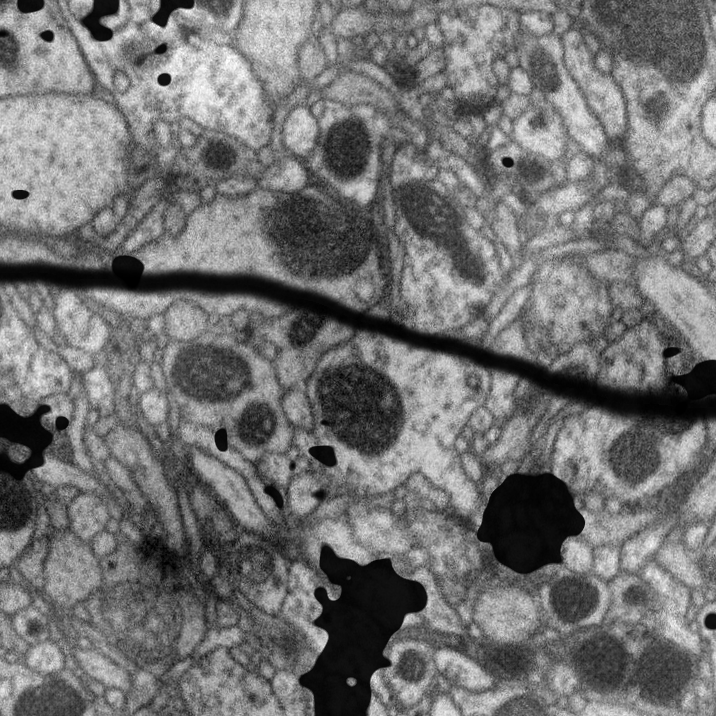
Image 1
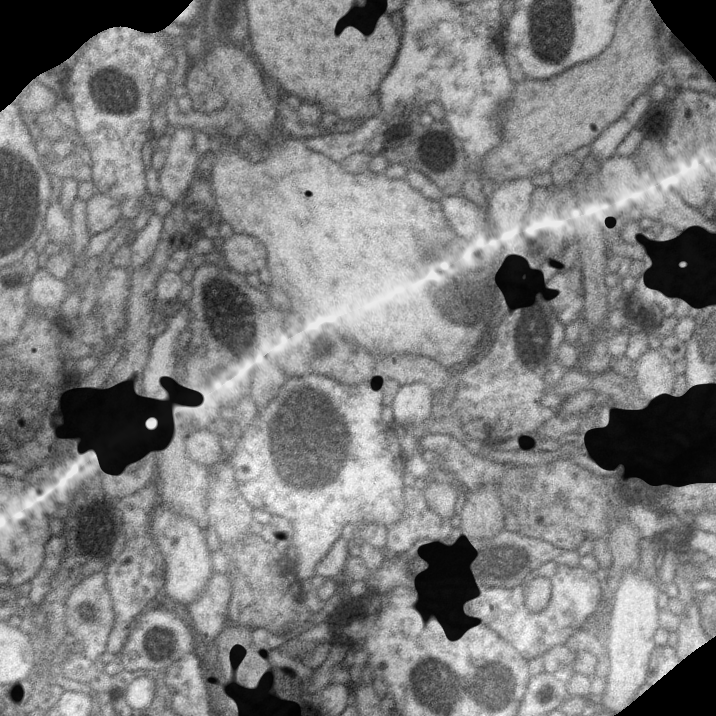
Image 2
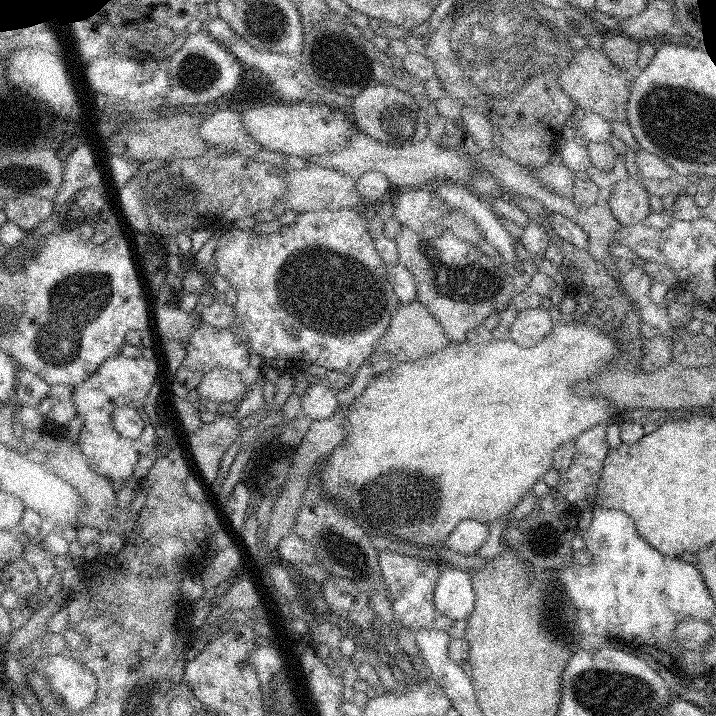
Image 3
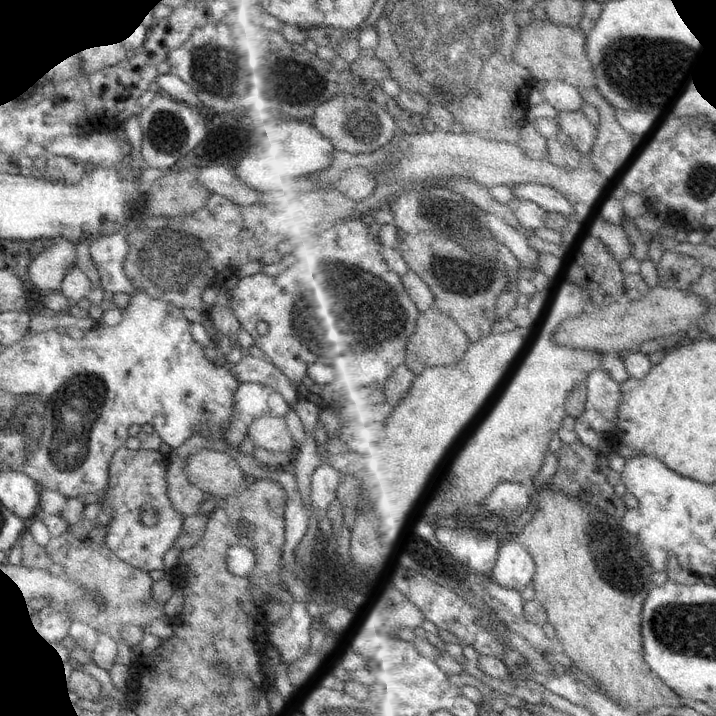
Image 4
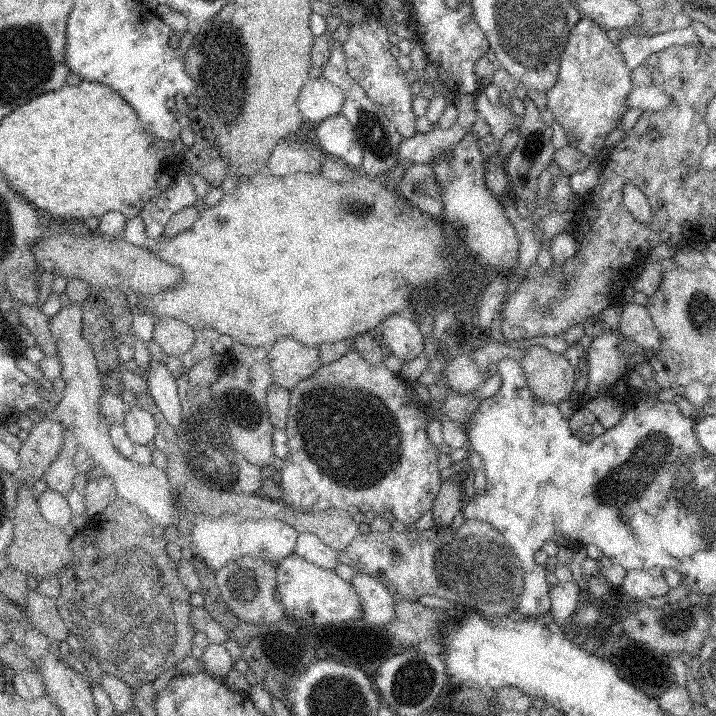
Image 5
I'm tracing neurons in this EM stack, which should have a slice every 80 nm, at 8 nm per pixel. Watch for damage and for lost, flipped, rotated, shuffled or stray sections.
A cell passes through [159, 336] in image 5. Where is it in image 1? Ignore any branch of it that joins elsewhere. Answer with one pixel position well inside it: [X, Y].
[182, 321]

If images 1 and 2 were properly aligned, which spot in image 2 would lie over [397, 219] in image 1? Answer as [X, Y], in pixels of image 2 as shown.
[511, 324]

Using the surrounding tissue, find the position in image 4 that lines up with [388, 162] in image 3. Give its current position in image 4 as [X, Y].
[363, 171]

